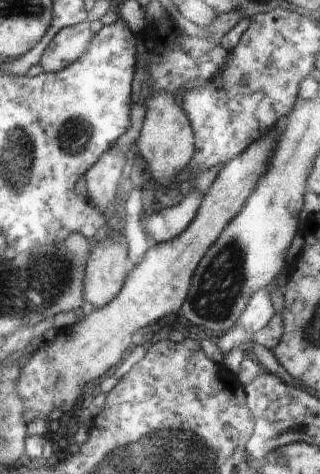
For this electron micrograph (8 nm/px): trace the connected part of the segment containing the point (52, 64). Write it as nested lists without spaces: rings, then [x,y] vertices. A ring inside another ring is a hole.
[[[89,21],[65,27],[54,36],[54,44],[46,50],[46,58],[42,58],[42,66],[46,72],[60,72],[74,60],[78,60],[88,48],[93,33],[89,29]]]

